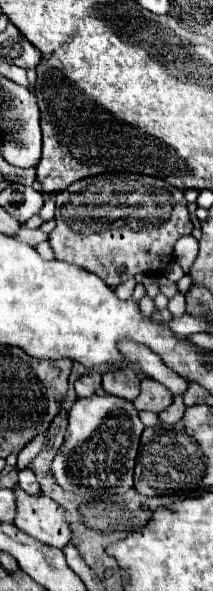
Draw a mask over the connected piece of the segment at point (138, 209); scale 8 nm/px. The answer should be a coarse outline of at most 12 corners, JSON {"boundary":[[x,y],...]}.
{"boundary":[[184,191],[56,197],[54,257],[110,287],[162,273]]}

